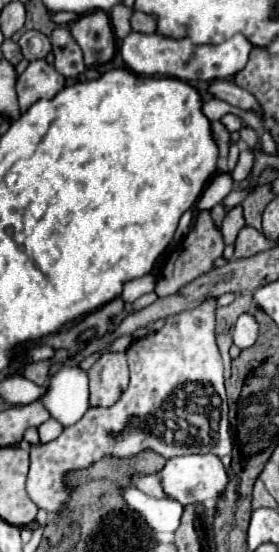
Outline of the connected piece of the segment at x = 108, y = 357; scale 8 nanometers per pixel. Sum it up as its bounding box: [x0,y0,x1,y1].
[89,351,129,407]

